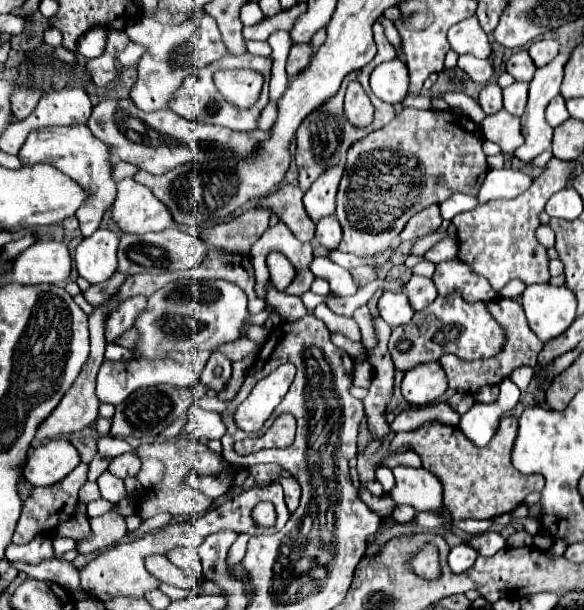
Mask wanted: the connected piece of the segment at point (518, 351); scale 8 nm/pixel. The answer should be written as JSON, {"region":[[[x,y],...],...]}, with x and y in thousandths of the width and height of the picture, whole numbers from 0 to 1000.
{"region":[[[848,487],[844,493],[834,497],[837,513],[848,520],[848,526],[854,526],[861,546],[865,546],[865,566],[861,572],[841,585],[841,589],[820,589],[820,592],[793,592],[779,582],[759,582],[752,589],[752,598],[762,605],[765,621],[769,621],[769,634],[776,641],[789,641],[796,648],[813,644],[813,638],[824,638],[827,631],[854,631],[865,618],[875,615],[878,605],[902,598],[902,602],[920,602],[920,582],[930,572],[930,559],[906,539],[896,503],[878,493],[878,490],[865,490],[865,487]]]}

